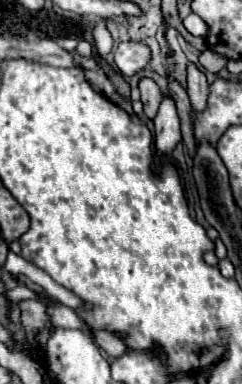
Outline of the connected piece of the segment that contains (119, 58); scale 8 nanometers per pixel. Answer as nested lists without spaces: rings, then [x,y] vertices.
[[[122,42],[118,46],[118,50],[114,52],[114,62],[116,68],[124,74],[124,76],[132,76],[136,72],[140,72],[150,60],[150,50],[140,44],[140,42]]]

